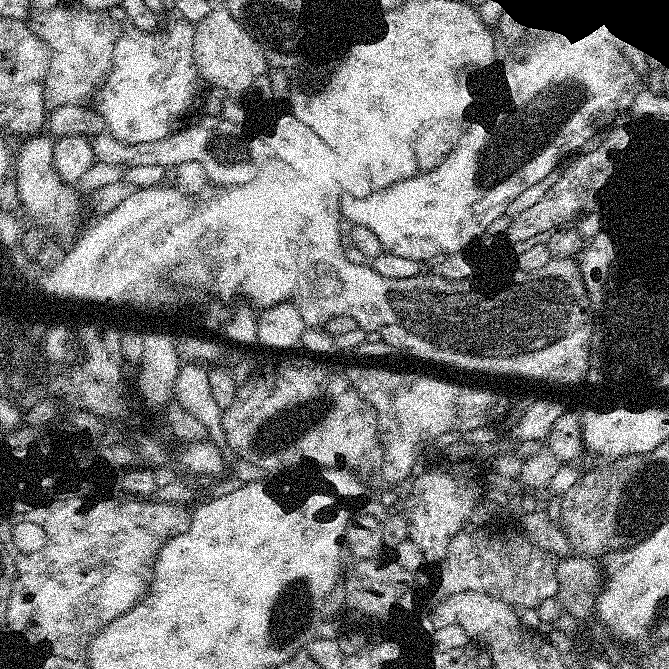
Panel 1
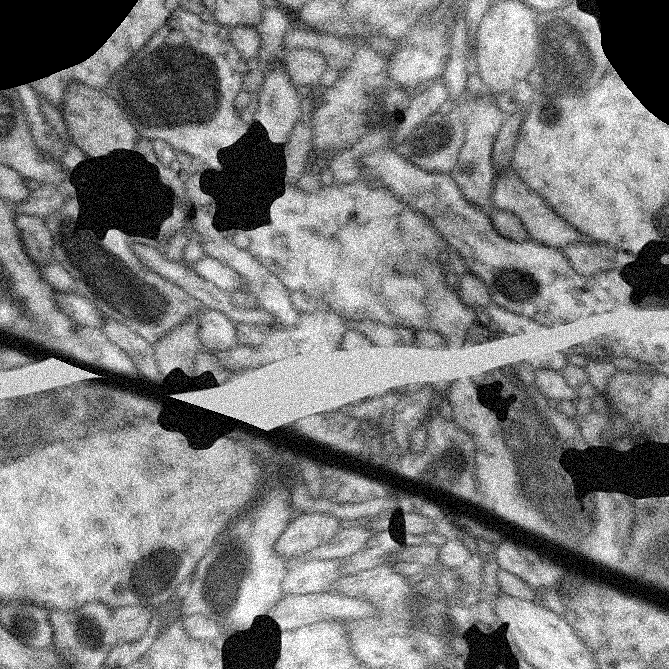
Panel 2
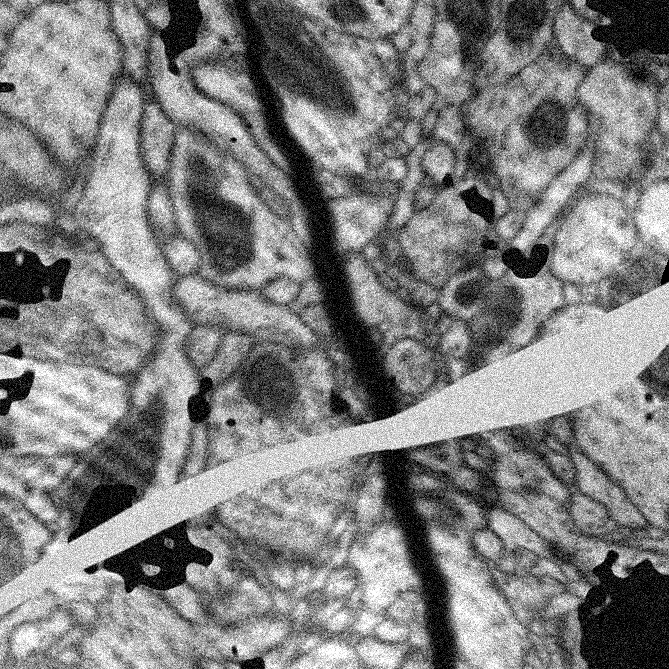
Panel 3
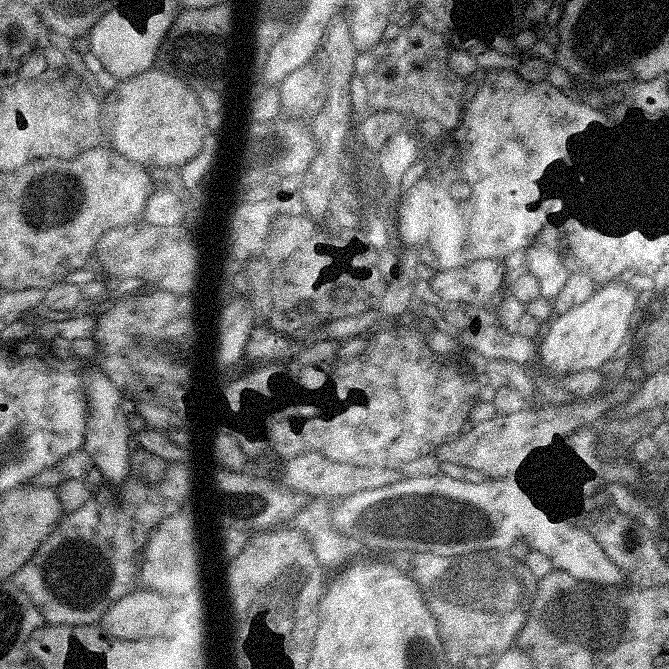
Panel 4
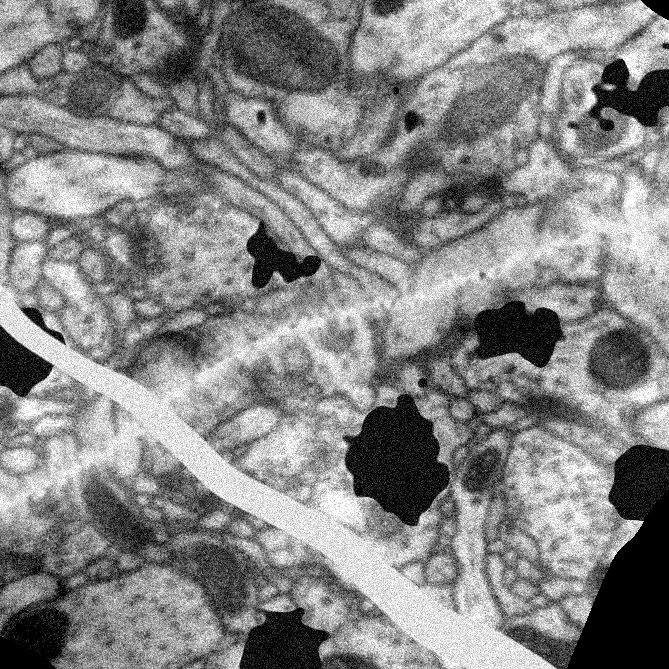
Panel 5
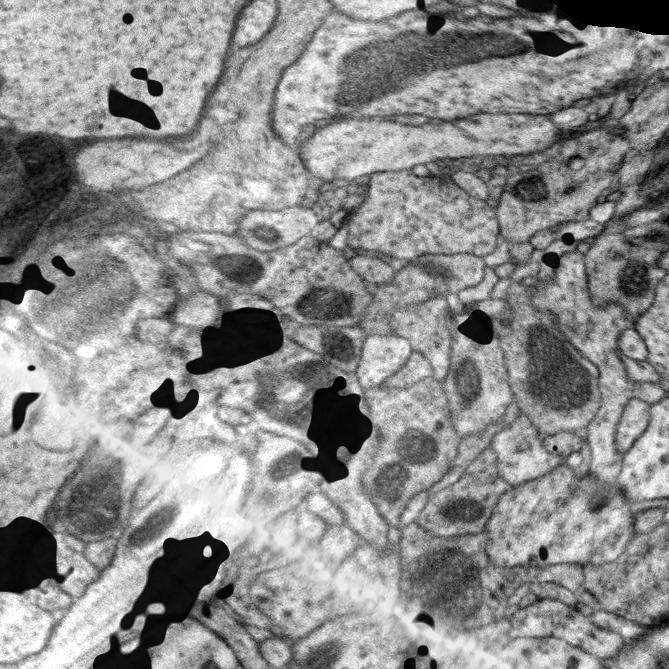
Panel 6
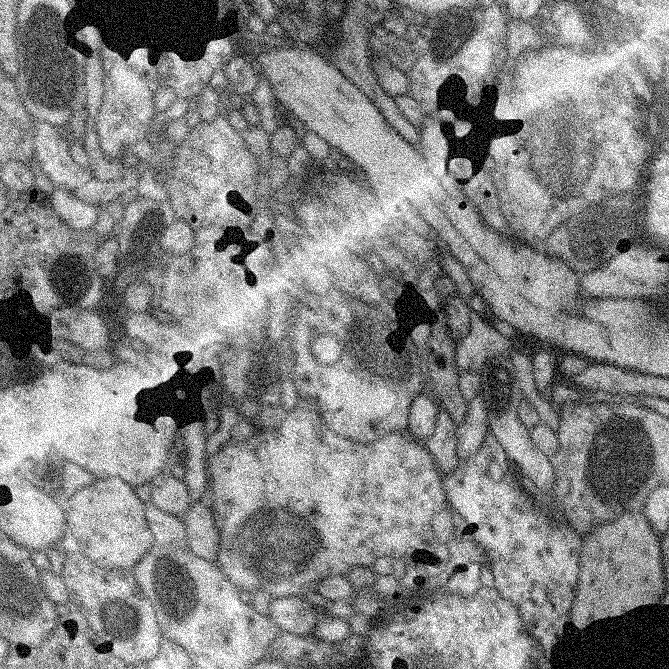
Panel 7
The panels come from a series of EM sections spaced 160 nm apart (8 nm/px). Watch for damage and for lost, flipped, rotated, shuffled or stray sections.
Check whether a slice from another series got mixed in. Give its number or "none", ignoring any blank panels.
6

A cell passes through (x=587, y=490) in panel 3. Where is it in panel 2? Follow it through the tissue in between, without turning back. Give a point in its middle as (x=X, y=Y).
(x=542, y=223)

